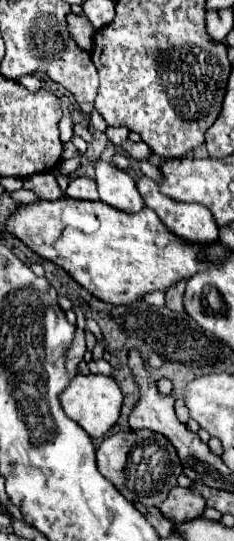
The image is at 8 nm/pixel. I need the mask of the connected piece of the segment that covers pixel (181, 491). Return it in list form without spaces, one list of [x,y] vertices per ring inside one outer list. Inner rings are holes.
[[[175,486],[169,496],[165,498],[165,502],[159,506],[161,514],[169,520],[173,520],[175,524],[199,518],[205,510],[205,498],[201,498],[201,494],[191,492],[189,488],[181,488]]]

